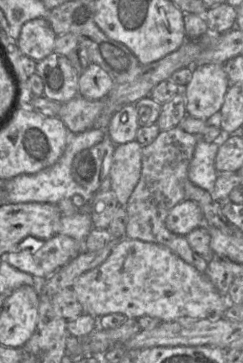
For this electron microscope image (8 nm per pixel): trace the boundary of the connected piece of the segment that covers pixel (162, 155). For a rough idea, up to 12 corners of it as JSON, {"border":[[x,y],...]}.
{"border":[[177,126],[142,147],[126,237],[163,245],[198,272],[208,260],[165,225],[186,199],[197,142]]}

